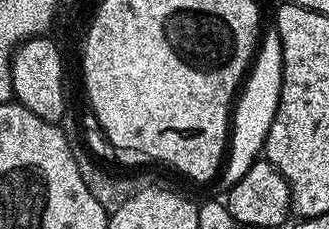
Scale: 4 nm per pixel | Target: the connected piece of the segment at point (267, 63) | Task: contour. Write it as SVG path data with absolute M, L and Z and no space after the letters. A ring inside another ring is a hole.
M275 26L268 27L260 42L257 52L250 65L242 88L238 93L234 109L231 114L230 141L225 161L215 182L215 187L221 194L227 194L243 178L244 173L251 168L251 164L258 161L264 151L267 132L274 122L275 112L278 110L278 100L282 90L283 70L282 38Z

